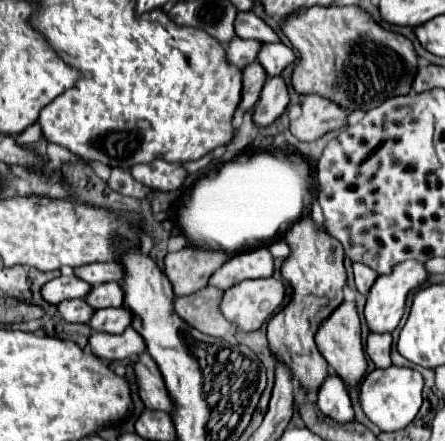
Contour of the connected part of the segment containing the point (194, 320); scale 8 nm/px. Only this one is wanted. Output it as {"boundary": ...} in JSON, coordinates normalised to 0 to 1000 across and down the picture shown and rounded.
{"boundary":[[[465,649],[443,667],[393,676],[389,685],[393,707],[447,753],[483,766],[506,766],[510,757],[533,753],[533,744],[497,717],[492,707],[497,671],[501,671],[501,658]]]}

